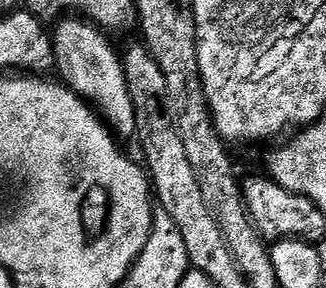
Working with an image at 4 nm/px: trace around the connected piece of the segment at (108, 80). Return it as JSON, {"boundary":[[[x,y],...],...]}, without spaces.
{"boundary":[[[86,20],[63,21],[53,29],[54,68],[59,69],[62,84],[78,93],[101,114],[116,138],[136,136],[133,99],[125,79],[122,56],[107,42],[108,34],[100,26]]]}

